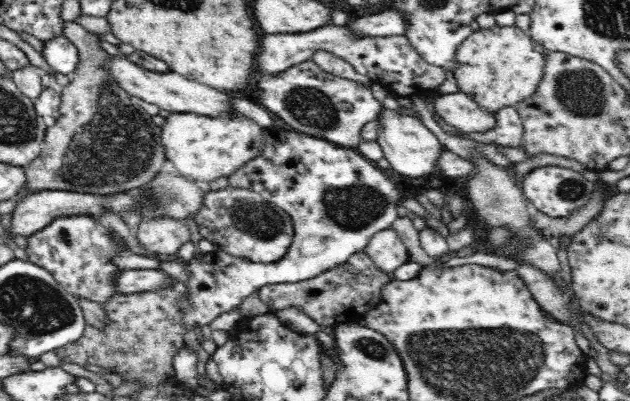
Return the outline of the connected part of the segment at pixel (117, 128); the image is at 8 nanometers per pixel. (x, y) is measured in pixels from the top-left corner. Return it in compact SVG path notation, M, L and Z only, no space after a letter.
M64 21L62 35L66 37L72 44L75 44L79 50L79 65L70 74L72 82L63 89L61 102L60 102L60 117L56 119L56 124L47 128L45 140L43 143L43 150L39 158L36 158L31 164L24 167L24 173L26 176L25 184L23 188L27 190L26 196L32 196L38 192L44 192L46 190L66 190L66 191L77 191L86 194L96 195L110 195L115 193L126 193L131 192L133 189L139 189L140 186L153 182L157 178L160 172L160 168L164 166L165 162L165 149L161 142L161 129L154 124L150 114L147 114L144 109L140 109L130 103L130 95L128 91L124 91L114 79L110 78L108 70L104 69L104 58L107 58L107 53L98 44L98 38L94 35L93 31L87 31L84 27L80 26L74 21Z

